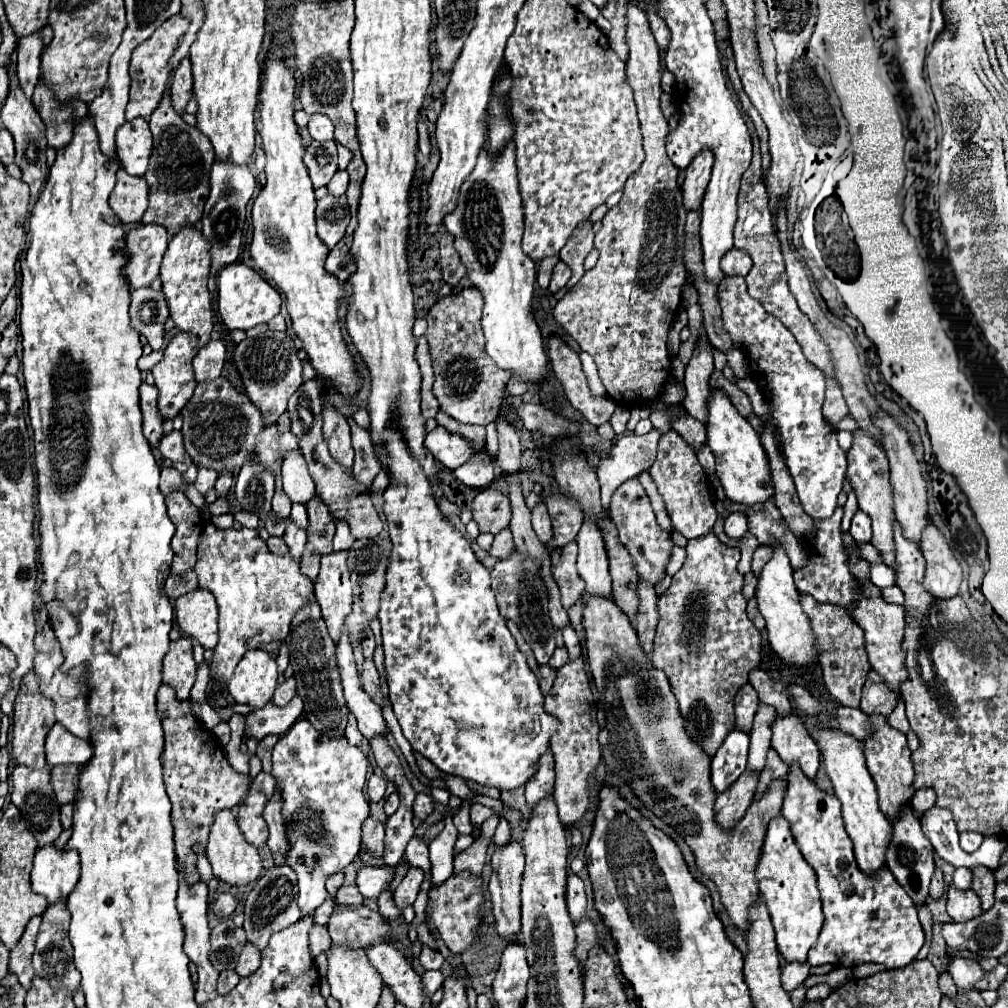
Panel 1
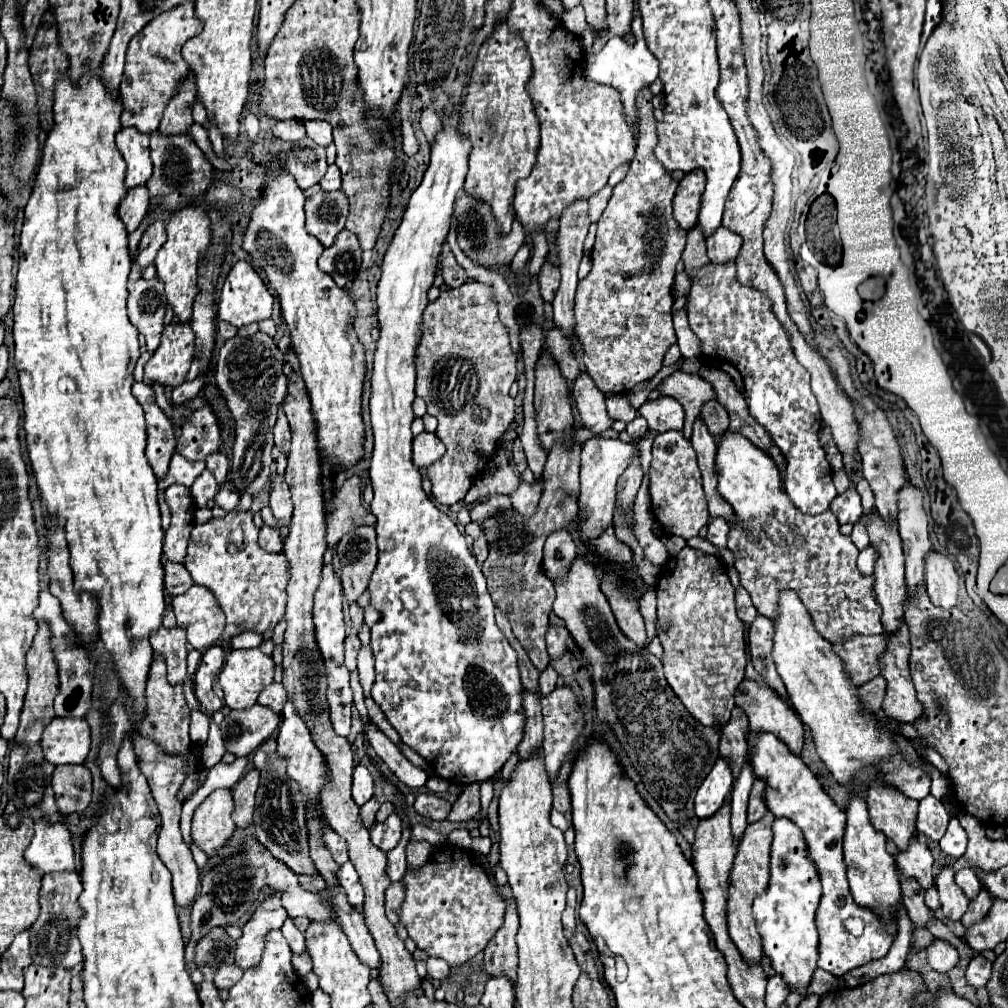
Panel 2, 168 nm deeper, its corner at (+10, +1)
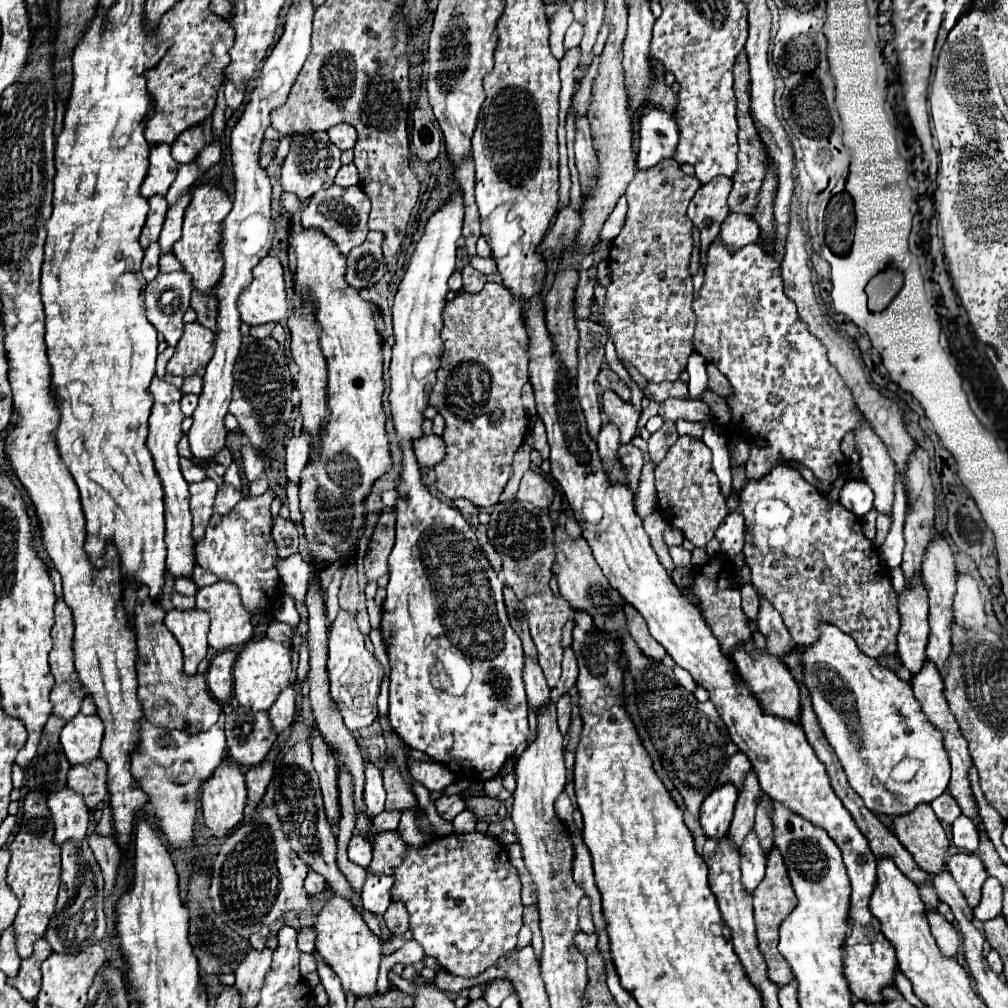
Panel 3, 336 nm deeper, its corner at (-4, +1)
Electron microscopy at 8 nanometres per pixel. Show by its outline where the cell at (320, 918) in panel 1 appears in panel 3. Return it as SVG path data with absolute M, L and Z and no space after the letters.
M302 928L298 932L298 948L300 948L300 952L312 954L314 952L314 942L316 942L314 928Z

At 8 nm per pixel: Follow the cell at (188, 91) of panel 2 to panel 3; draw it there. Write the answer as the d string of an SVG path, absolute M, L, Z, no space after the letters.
M208 118L202 124L178 136L178 140L172 144L172 158L178 164L190 164L198 158L202 148L212 142L214 142L214 132L212 132L212 120Z

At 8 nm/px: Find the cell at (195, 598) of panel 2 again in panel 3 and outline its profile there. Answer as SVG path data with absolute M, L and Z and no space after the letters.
M222 580L222 582L216 582L212 586L200 588L198 594L196 594L196 608L208 612L210 618L212 618L210 632L208 632L208 644L210 644L210 648L222 652L222 650L230 650L234 646L240 646L240 644L246 644L246 642L252 640L252 636L254 636L252 616L242 606L240 592L238 592L236 584Z

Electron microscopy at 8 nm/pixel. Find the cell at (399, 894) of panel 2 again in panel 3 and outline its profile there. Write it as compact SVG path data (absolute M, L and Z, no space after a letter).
M392 902L382 918L394 936L400 936L408 930L408 912L402 902Z

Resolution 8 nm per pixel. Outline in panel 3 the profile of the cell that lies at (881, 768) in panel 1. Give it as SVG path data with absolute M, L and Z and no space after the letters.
M920 804L906 816L896 816L894 834L924 872L934 876L944 868L950 840L928 804Z

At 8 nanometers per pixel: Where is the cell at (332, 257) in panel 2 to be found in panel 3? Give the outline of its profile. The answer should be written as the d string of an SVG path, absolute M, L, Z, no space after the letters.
M368 232L364 244L352 248L348 254L348 272L346 282L352 288L366 288L368 284L376 284L384 276L384 256L382 256L382 234Z

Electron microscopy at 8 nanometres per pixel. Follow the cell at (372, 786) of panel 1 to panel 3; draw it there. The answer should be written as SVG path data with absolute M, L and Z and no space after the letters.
M372 762L366 766L366 782L364 782L364 808L366 816L374 818L384 812L384 800L386 792L382 786L382 774L380 768L376 768Z

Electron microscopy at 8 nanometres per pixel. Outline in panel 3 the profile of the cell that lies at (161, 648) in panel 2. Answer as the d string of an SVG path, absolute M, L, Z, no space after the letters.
M170 610L166 614L166 626L176 636L182 652L184 652L184 672L188 676L196 674L198 664L206 658L208 652L208 626L210 616L202 610Z

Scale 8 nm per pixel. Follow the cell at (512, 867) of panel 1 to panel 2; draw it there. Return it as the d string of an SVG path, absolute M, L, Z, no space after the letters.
M498 884L496 890L506 902L506 914L502 928L492 936L490 944L484 950L484 970L490 976L504 974L510 976L516 982L516 966L518 966L518 956L516 956L516 942L514 936L518 932L518 914L516 914L516 902L510 892L510 884Z

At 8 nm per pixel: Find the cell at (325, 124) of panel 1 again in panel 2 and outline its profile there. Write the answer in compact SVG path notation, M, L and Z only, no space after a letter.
M310 120L310 122L304 122L304 126L306 126L308 138L312 138L316 144L328 146L332 142L332 126L328 122Z

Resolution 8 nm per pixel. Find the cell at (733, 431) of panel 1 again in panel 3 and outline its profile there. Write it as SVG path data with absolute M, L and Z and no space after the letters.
M788 464L776 466L758 482L748 482L740 492L740 508L746 520L744 554L750 572L754 572L754 586L780 612L796 646L806 648L814 644L814 626L826 622L836 624L844 634L852 636L866 656L878 658L880 654L898 652L896 636L900 630L900 614L896 594L880 562L878 548L862 532L862 518L852 516L840 502L832 504L824 500L824 496Z

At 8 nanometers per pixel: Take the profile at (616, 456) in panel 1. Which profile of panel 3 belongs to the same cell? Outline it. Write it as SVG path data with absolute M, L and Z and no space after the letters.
M610 422L602 424L596 442L598 442L600 456L602 456L602 460L604 460L604 466L606 466L608 474L612 476L612 480L620 480L622 484L626 484L626 474L624 474L624 470L620 468L620 462L618 462L618 458L616 458L616 450L618 450L618 446L620 446L618 428L612 426Z

